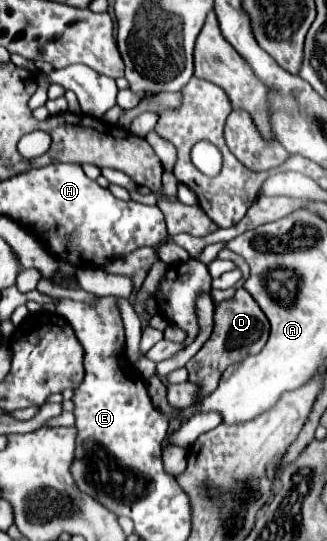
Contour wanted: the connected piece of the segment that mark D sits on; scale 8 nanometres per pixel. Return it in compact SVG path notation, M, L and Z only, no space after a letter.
M238 288L234 298L230 300L224 300L216 306L216 312L214 312L214 332L212 336L208 338L208 342L196 352L194 358L190 358L190 362L186 364L186 370L190 374L188 380L196 382L202 386L200 390L200 396L202 398L204 394L210 394L212 390L216 390L218 382L220 382L220 374L230 366L230 364L236 364L240 360L244 360L246 356L250 354L258 354L262 350L262 346L266 344L268 340L268 332L270 332L270 324L268 324L268 318L264 316L264 312L260 310L260 306L256 304L256 300L244 290L244 288Z

